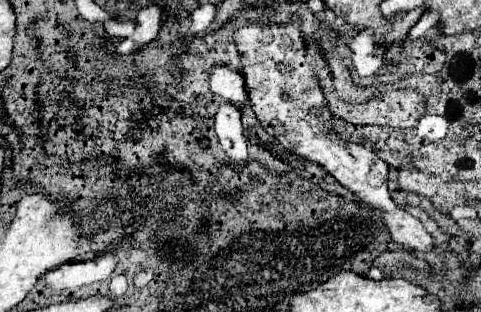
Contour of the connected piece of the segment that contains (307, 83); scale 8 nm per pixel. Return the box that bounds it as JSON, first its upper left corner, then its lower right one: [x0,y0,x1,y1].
[234,16,446,270]

